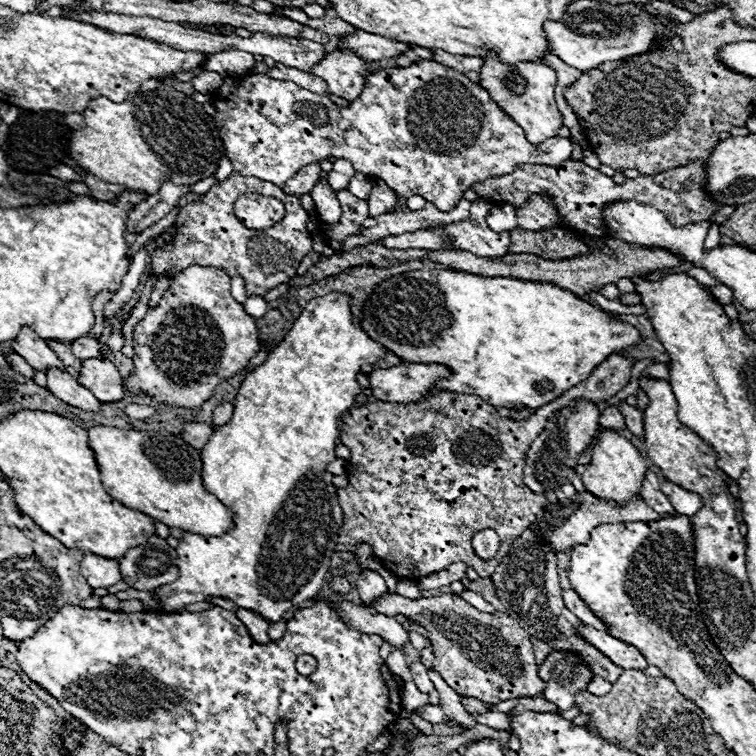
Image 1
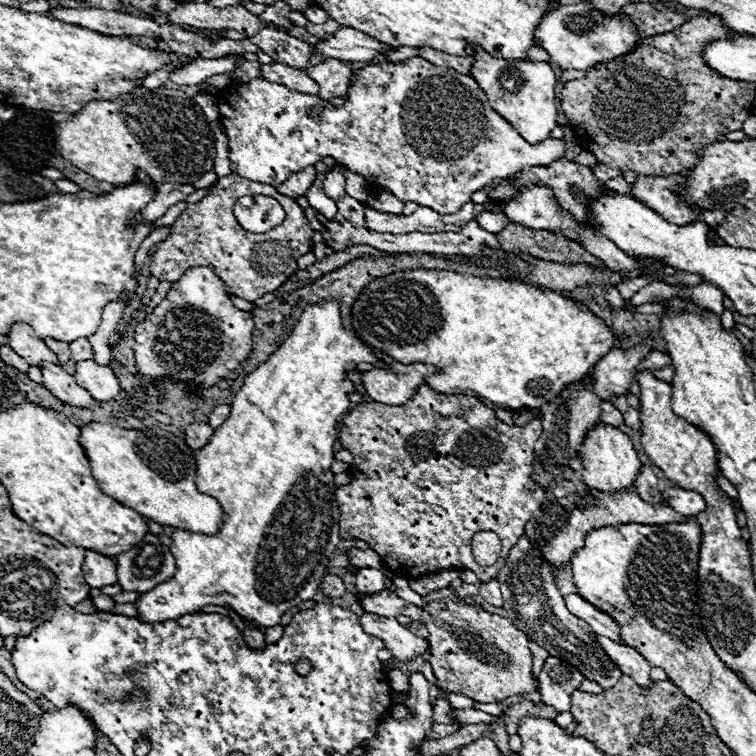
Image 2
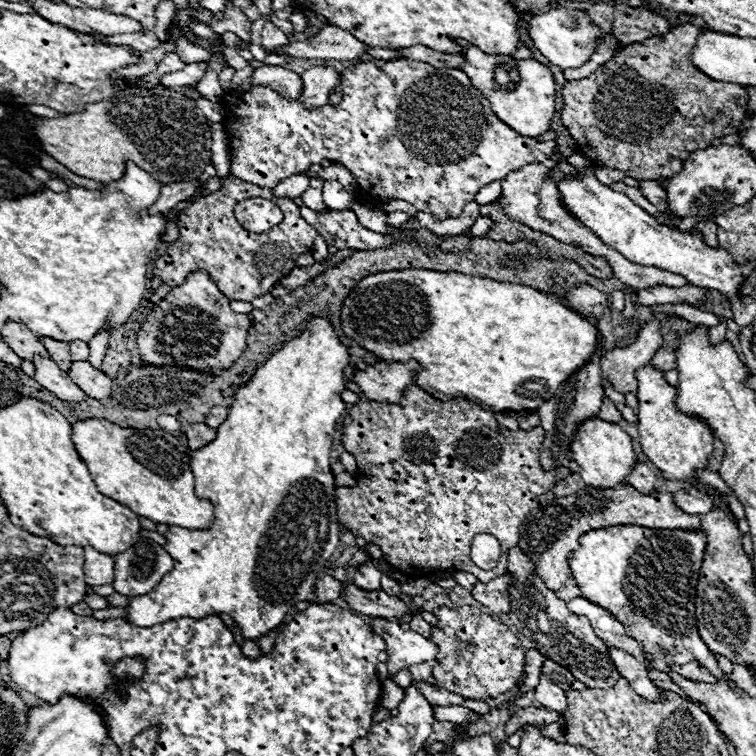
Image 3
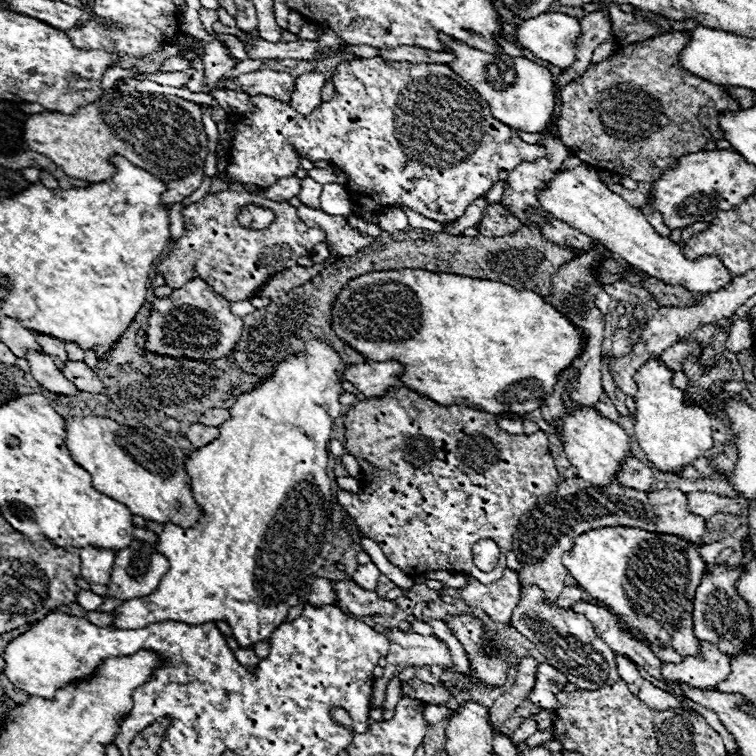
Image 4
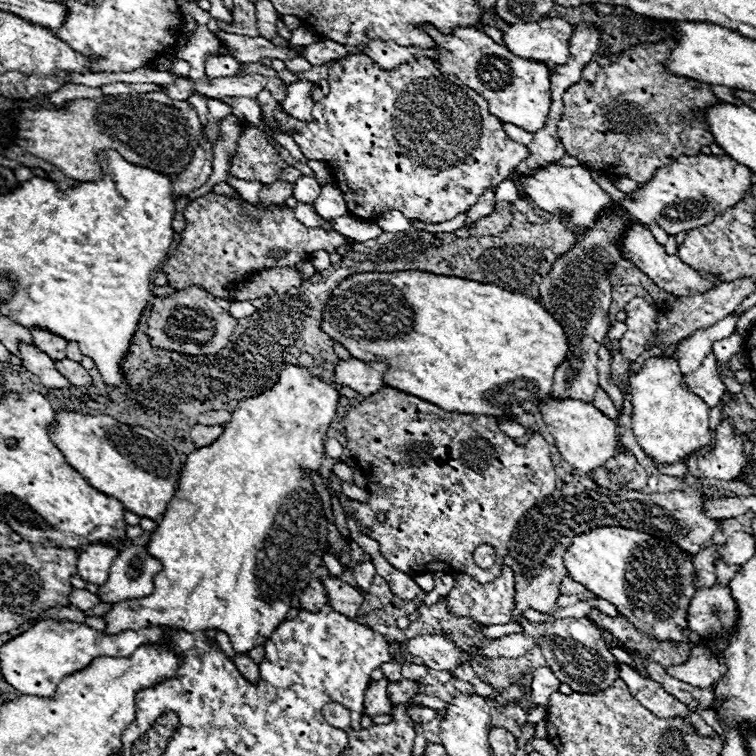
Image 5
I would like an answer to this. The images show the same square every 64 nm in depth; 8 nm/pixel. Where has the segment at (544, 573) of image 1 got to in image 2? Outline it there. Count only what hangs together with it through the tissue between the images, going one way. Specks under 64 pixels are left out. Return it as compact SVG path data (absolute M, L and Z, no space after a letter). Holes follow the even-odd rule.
M520 538L518 544L510 550L506 564L500 570L500 574L496 576L496 580L500 584L504 584L500 590L504 596L504 610L506 610L508 620L518 630L528 634L528 638L532 642L536 642L538 646L548 650L550 656L556 656L556 658L576 666L584 674L586 680L592 680L592 682L600 684L602 688L612 688L618 682L622 672L604 654L604 650L596 644L588 622L584 622L582 618L576 618L574 614L568 612L564 598L560 596L560 592L556 588L552 572L548 570L546 562L540 558L540 552L532 550L528 540Z

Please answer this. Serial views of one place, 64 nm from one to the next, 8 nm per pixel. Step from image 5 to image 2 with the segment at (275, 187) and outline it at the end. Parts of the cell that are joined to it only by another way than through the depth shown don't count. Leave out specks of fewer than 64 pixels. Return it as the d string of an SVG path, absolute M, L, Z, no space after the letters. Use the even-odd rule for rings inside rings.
M308 166L296 174L292 174L284 184L280 184L276 190L280 194L286 194L290 198L298 198L298 196L304 196L306 190L312 186L312 182L316 180L316 170L314 166Z

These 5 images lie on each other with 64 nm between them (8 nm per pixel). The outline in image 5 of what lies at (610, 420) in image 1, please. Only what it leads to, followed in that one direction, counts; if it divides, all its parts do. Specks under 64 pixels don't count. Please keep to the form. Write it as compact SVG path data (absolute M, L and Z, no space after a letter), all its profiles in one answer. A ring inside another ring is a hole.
M596 388L596 394L594 394L594 406L600 410L600 412L604 412L608 418L612 418L612 420L616 420L618 416L620 416L620 412L616 410L616 406L612 404L612 400L608 398L608 394L602 390L602 388Z

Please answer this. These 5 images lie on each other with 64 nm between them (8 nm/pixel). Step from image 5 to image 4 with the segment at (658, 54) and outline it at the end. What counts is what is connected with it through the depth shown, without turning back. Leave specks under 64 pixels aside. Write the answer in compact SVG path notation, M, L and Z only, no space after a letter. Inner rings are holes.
M672 32L618 48L610 58L590 64L576 82L570 82L562 90L562 108L556 122L560 138L570 154L592 168L628 176L636 182L654 182L664 170L674 168L680 156L700 152L708 142L718 142L722 138L718 114L726 110L736 112L740 106L726 96L724 86L716 86L680 70L678 54L688 40L688 32Z

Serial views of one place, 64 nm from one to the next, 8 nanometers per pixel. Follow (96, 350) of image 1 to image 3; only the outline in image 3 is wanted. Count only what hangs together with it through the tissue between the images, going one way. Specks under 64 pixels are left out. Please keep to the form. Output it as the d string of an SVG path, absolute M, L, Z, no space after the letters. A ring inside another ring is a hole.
M76 340L76 342L70 342L68 348L70 348L72 360L88 360L88 344L86 342Z

